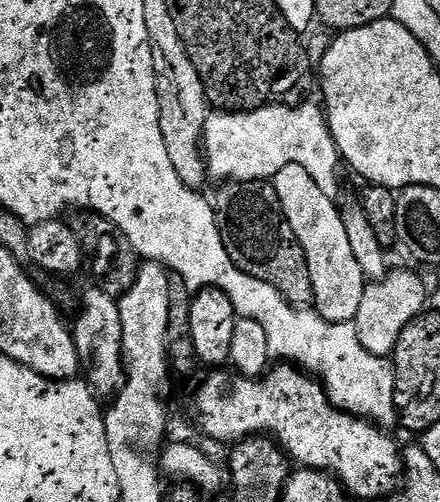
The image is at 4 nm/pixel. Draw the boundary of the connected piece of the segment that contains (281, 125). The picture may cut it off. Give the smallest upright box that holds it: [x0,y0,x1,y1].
[201,103,341,200]

